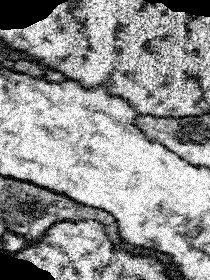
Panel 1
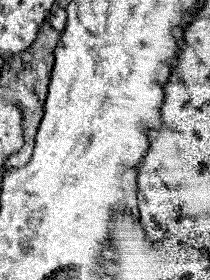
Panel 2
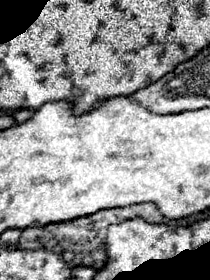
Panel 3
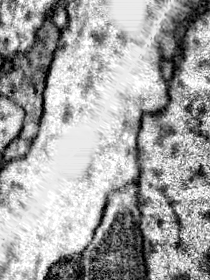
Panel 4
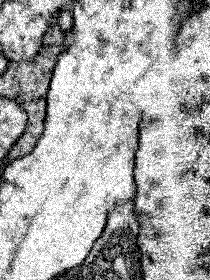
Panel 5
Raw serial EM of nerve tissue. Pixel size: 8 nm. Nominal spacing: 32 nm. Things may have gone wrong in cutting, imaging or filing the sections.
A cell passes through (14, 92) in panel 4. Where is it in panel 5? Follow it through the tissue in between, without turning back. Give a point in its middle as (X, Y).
(27, 85)

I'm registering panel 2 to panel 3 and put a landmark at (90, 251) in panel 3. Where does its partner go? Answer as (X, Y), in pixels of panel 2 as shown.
(11, 84)

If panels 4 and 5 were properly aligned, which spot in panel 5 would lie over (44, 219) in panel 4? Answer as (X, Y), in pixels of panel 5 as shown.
(44, 233)

